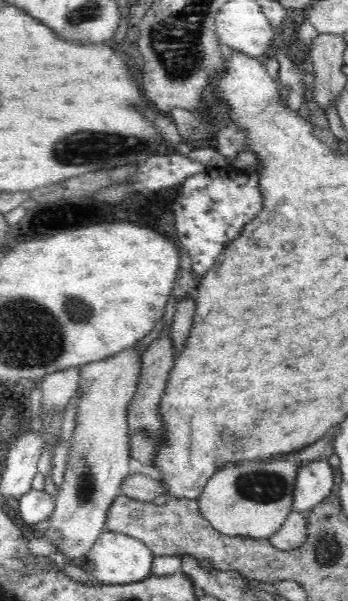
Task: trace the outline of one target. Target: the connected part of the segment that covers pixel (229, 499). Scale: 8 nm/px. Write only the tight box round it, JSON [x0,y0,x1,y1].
[197,459,299,540]

